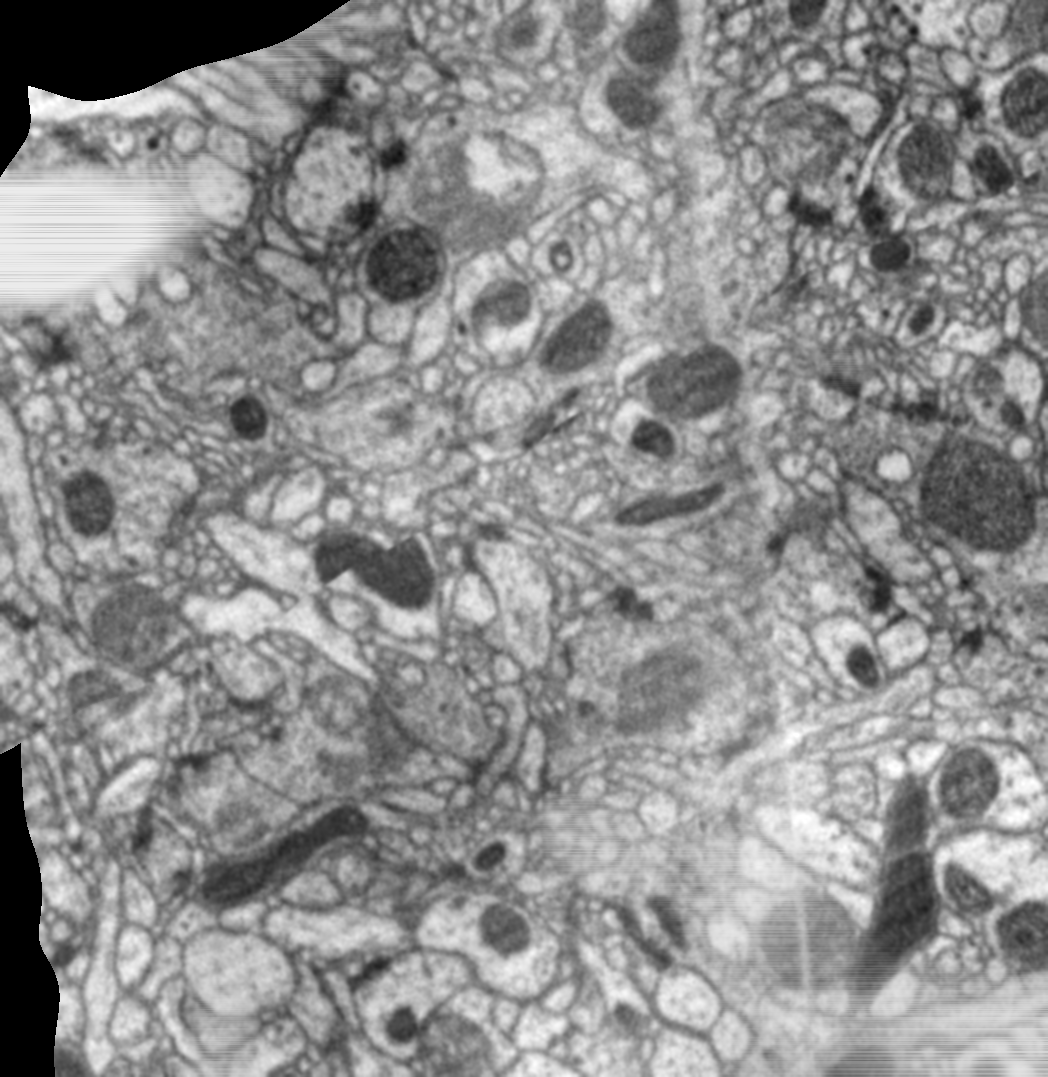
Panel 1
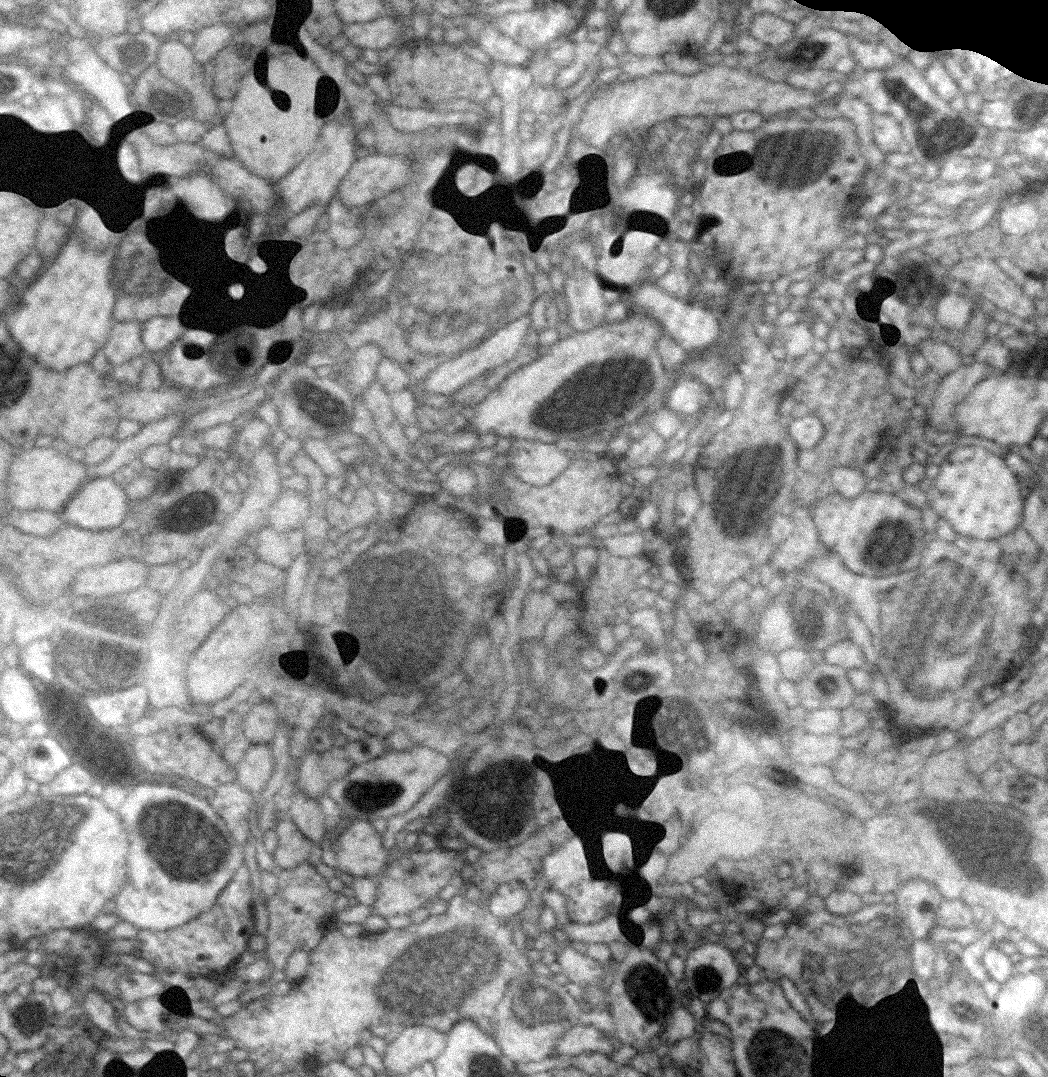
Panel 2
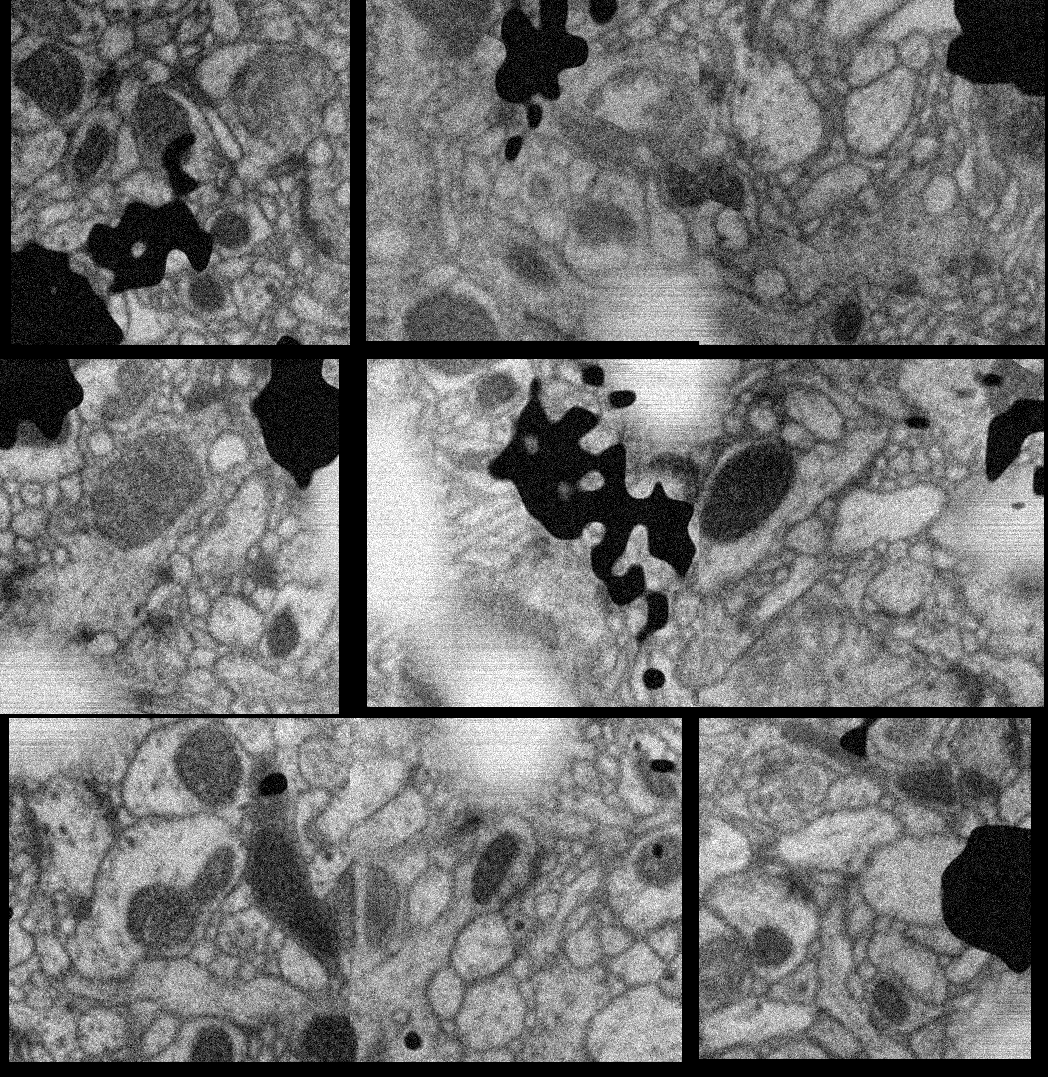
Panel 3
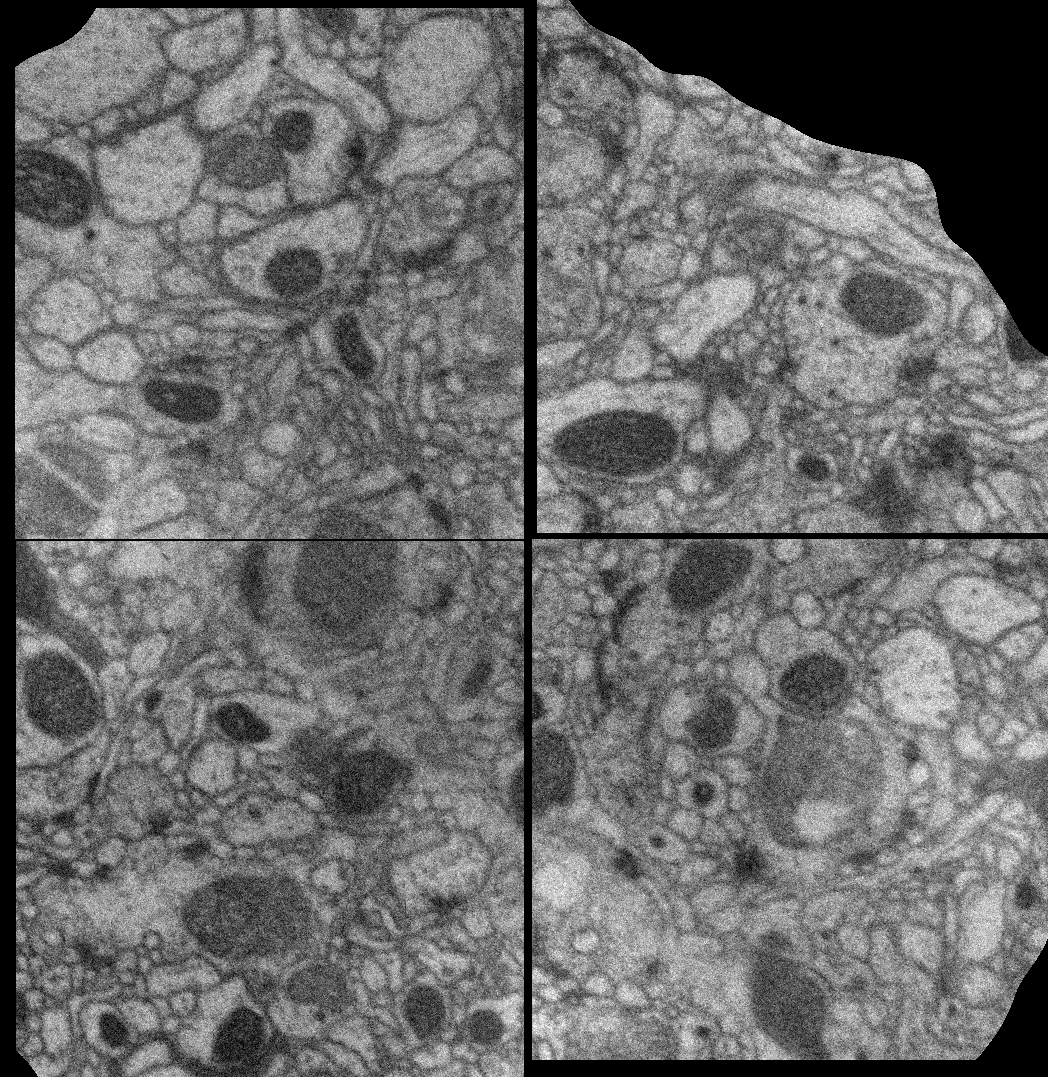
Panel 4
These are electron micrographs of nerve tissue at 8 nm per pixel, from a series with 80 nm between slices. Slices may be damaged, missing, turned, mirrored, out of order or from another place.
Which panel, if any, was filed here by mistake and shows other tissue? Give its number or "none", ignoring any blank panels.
none

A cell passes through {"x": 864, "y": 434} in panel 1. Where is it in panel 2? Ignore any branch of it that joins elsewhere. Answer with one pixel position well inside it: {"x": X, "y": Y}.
{"x": 436, "y": 974}

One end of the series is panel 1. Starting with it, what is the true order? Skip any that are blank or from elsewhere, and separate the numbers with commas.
1, 3, 4, 2

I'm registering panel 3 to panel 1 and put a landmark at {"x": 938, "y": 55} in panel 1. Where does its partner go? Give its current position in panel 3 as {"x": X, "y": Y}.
{"x": 139, "y": 23}

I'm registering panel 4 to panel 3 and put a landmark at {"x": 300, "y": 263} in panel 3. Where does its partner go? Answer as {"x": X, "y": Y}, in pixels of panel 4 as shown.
{"x": 507, "y": 951}

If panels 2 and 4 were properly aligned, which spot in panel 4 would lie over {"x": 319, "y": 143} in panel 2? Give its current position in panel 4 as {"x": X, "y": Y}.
{"x": 459, "y": 114}

